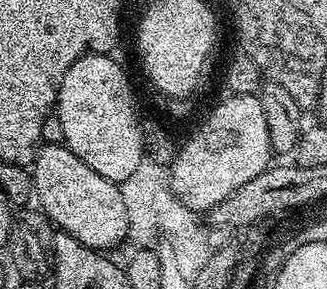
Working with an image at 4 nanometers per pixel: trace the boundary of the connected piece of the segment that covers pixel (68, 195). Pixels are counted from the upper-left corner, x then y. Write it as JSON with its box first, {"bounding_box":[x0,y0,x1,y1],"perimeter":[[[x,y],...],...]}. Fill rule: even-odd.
{"bounding_box":[30,145,129,252],"perimeter":[[[41,145],[30,171],[35,201],[40,201],[39,209],[57,231],[101,252],[111,251],[111,246],[129,237],[128,212],[119,185],[106,180],[106,176],[98,176],[67,146]]]}

